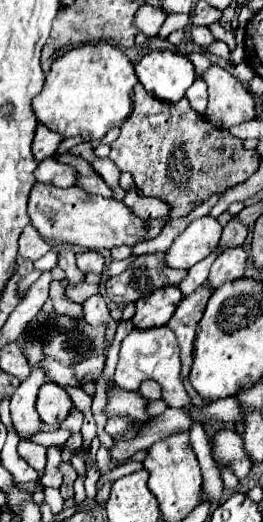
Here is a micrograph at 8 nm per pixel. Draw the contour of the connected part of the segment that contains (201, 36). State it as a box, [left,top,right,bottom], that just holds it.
[191,25,213,45]

